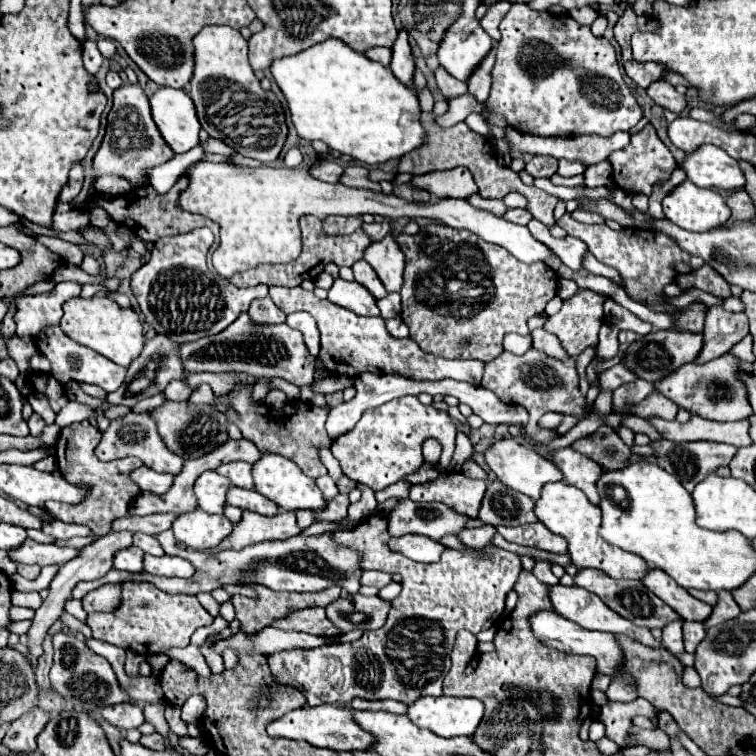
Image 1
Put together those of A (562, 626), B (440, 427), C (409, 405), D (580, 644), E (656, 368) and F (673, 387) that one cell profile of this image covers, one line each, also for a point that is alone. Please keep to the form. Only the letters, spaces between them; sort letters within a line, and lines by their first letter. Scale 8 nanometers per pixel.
A D
B C
E
F

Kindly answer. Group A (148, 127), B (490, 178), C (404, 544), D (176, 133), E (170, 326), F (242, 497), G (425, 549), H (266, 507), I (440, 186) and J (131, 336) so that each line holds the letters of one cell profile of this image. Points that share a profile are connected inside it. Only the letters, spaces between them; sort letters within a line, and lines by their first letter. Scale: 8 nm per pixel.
A
B
C G
D
E
F H
I
J

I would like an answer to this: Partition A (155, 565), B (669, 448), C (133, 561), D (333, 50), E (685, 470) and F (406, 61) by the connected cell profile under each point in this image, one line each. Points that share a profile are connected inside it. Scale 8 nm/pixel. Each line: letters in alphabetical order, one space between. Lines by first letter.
A
B E
C
D
F

